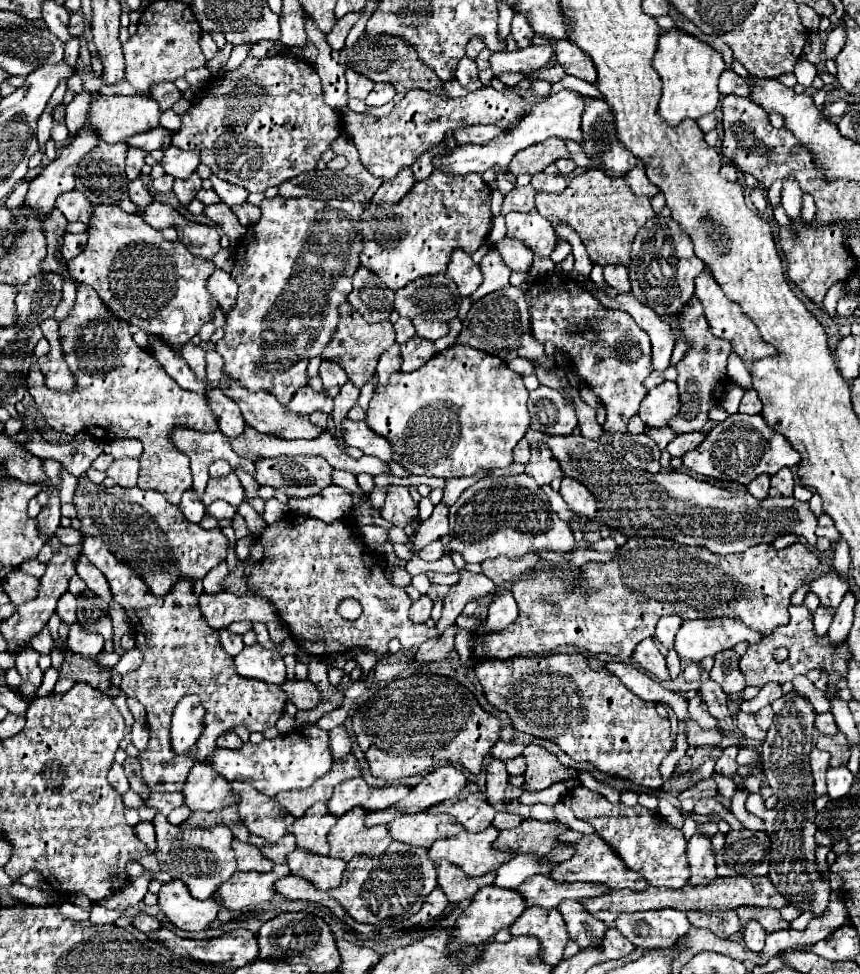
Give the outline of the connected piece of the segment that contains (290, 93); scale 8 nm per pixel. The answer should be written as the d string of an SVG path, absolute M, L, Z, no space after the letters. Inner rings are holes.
M272 55L264 59L248 57L238 69L210 79L202 89L200 101L182 115L182 125L174 133L172 145L200 153L202 163L208 165L216 177L232 185L242 185L250 193L264 193L268 187L276 187L300 173L314 171L320 155L330 149L338 135L340 115L324 103L320 77L314 67L292 55Z

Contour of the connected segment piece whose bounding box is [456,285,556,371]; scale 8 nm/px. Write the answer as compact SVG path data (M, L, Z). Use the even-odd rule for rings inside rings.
M512 285L508 289L500 289L498 293L490 293L488 297L476 301L470 307L468 317L462 323L462 331L456 339L456 344L470 345L486 353L496 353L500 357L510 357L510 353L514 353L514 357L524 357L532 363L542 365L548 371L556 367L554 359L550 359L544 353L544 345L532 337L526 297L518 287L512 287Z

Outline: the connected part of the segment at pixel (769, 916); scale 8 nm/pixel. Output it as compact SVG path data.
M740 907L736 909L738 919L740 919L740 935L744 937L744 925L748 921L758 921L766 933L774 933L780 929L788 929L790 923L780 917L778 909L768 909L768 907Z

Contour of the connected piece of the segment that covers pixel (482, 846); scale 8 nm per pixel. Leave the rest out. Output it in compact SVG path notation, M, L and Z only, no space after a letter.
M490 825L486 831L468 833L460 831L454 837L440 839L428 849L428 857L432 861L444 859L456 867L460 867L468 877L478 877L490 871L496 871L504 861L514 857L512 853L502 853L492 847L498 831Z

